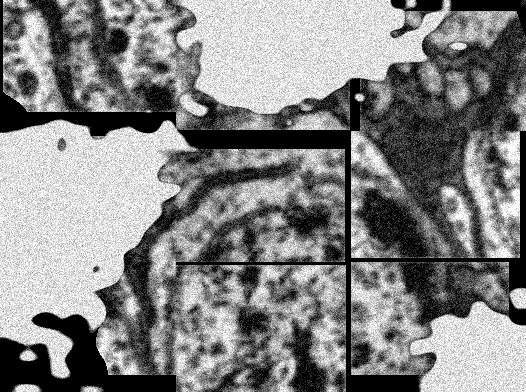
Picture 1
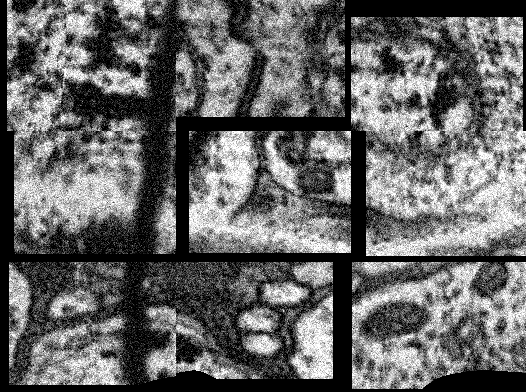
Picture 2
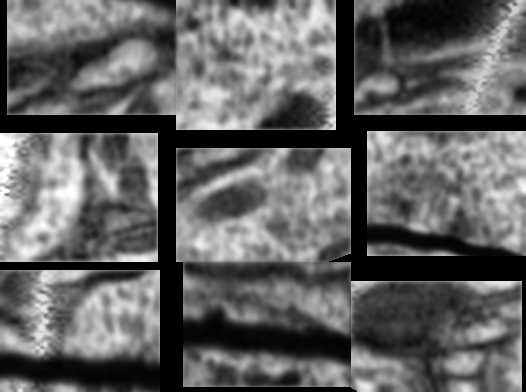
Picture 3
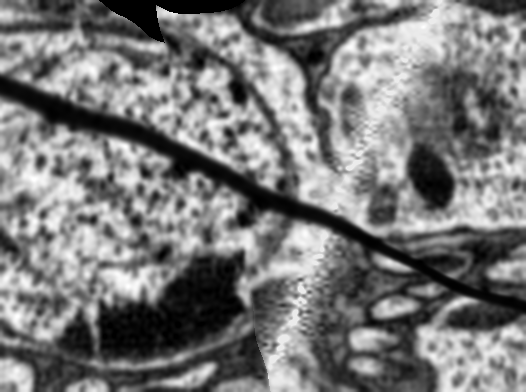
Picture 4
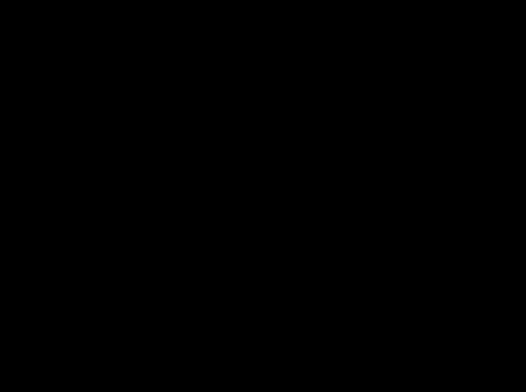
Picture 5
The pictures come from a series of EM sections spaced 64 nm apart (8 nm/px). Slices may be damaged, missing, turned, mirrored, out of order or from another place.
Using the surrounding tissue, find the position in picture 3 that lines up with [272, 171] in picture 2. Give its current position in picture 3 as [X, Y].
[95, 183]

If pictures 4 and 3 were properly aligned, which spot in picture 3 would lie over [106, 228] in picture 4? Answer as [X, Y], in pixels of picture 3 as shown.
[194, 61]

